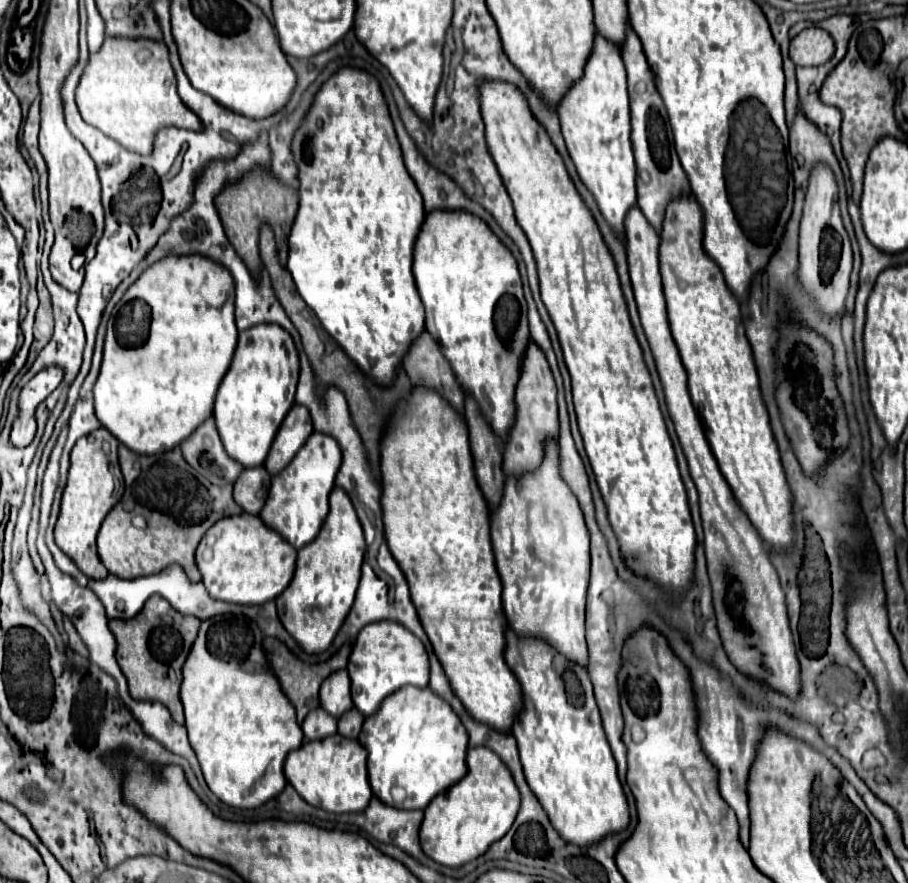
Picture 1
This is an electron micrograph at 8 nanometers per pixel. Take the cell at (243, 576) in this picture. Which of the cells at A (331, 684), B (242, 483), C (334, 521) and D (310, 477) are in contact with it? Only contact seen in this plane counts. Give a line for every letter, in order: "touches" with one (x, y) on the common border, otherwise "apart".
A: apart
B: touches (250, 513)
C: touches (292, 575)
D: touches (277, 532)

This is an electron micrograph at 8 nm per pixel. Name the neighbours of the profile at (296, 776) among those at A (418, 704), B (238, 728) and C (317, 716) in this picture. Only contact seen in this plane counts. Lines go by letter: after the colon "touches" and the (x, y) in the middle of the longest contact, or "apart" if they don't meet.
A: touches (366, 766)
B: touches (285, 760)
C: touches (321, 738)

